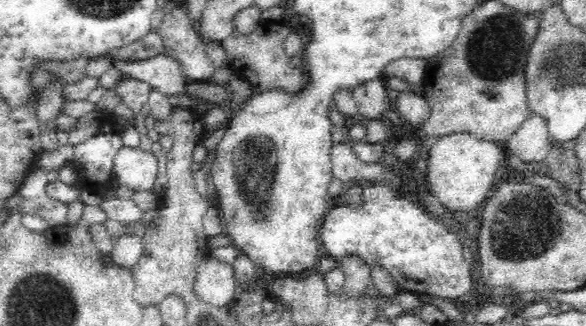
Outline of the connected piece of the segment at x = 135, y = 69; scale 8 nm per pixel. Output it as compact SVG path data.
M164 52L140 62L114 60L114 68L122 74L122 80L124 78L140 80L144 84L150 84L152 90L162 92L166 96L182 96L184 84L188 84L180 64L170 56L166 56Z

